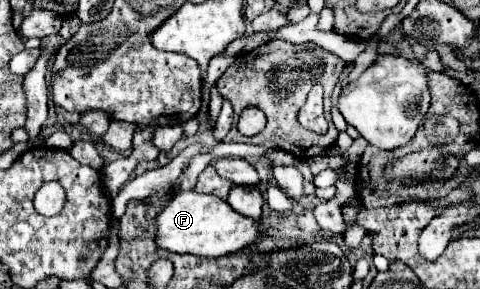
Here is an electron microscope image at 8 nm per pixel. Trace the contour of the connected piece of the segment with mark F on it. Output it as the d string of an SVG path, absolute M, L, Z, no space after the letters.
M195 190L177 192L163 210L155 216L155 244L163 250L177 254L195 254L195 256L225 256L251 246L261 238L261 224L237 214L225 200Z

